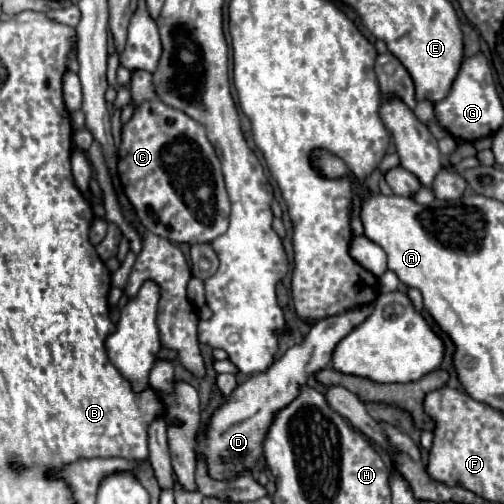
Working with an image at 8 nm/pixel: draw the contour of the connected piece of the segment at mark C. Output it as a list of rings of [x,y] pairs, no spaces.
[[[160,99],[144,101],[134,111],[132,119],[122,127],[120,141],[120,183],[134,205],[140,223],[154,235],[160,235],[172,243],[212,243],[228,229],[230,199],[224,189],[224,177],[220,171],[220,161],[214,153],[212,143],[206,137],[204,125],[196,123],[184,111],[176,111]]]

